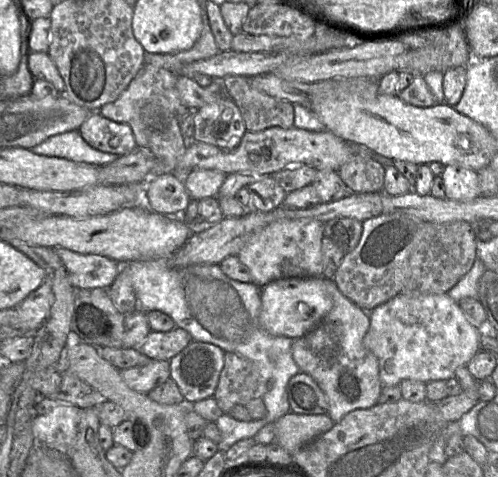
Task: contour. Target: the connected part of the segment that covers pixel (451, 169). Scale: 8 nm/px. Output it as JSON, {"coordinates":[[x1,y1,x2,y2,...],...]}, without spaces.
{"coordinates":[[447,165,441,175,446,189,446,198,469,202,480,196,478,172,462,165]]}

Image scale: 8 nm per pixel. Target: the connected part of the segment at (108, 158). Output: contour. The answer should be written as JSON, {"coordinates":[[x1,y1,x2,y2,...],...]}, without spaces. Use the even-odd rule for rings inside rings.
{"coordinates":[[78,130,51,136,33,147,32,152,43,156,66,158,75,162,100,165,117,160,117,154,106,153,90,146]]}

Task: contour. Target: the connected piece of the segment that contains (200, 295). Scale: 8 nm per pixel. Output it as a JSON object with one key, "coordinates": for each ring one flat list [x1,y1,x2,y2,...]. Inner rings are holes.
{"coordinates":[[168,258,149,261,135,261,124,264,131,280,139,309,144,312,162,311,175,322,176,327,185,329,195,341,206,342,249,359,257,368,259,382,255,398,260,398,266,408,263,418,241,421,223,413,216,421,221,434,219,449,255,434,269,422,275,422,290,412,287,395,289,380,300,372,293,359,293,339,274,336,260,325,261,288,253,283,243,283,227,277,220,265,196,264,186,267,171,266],[270,349,278,350,276,361,268,358]]}

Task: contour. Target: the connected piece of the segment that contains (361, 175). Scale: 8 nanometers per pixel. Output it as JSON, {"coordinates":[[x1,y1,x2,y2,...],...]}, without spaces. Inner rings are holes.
{"coordinates":[[356,155,343,164,338,173,356,194,383,190,385,167,372,157]]}

